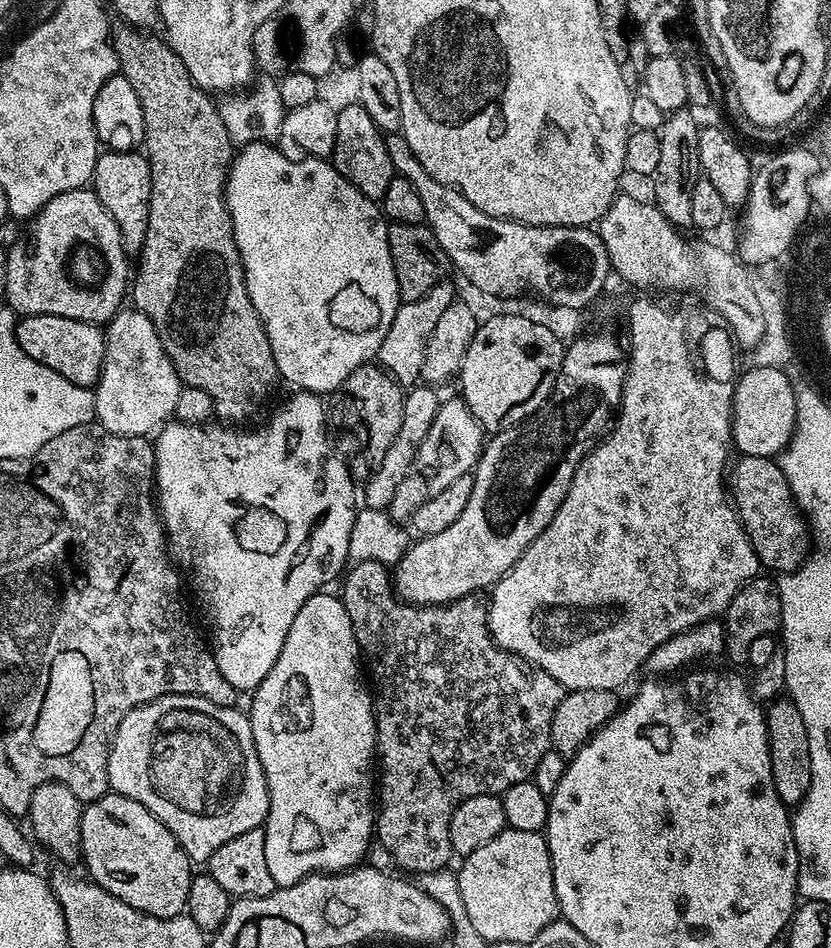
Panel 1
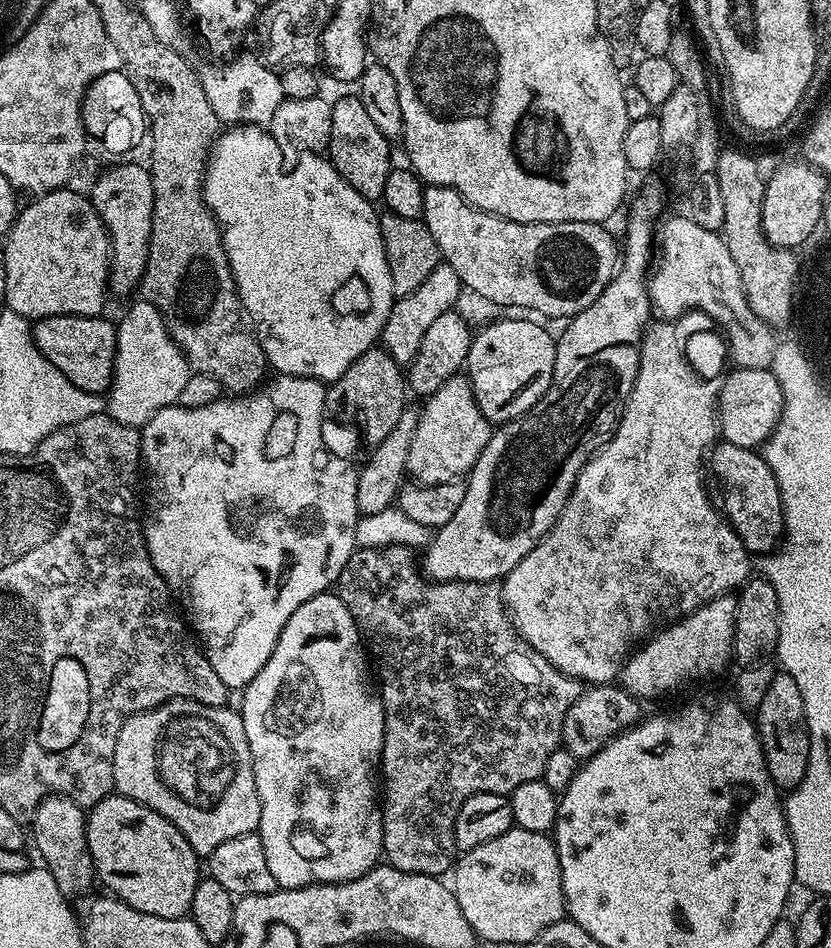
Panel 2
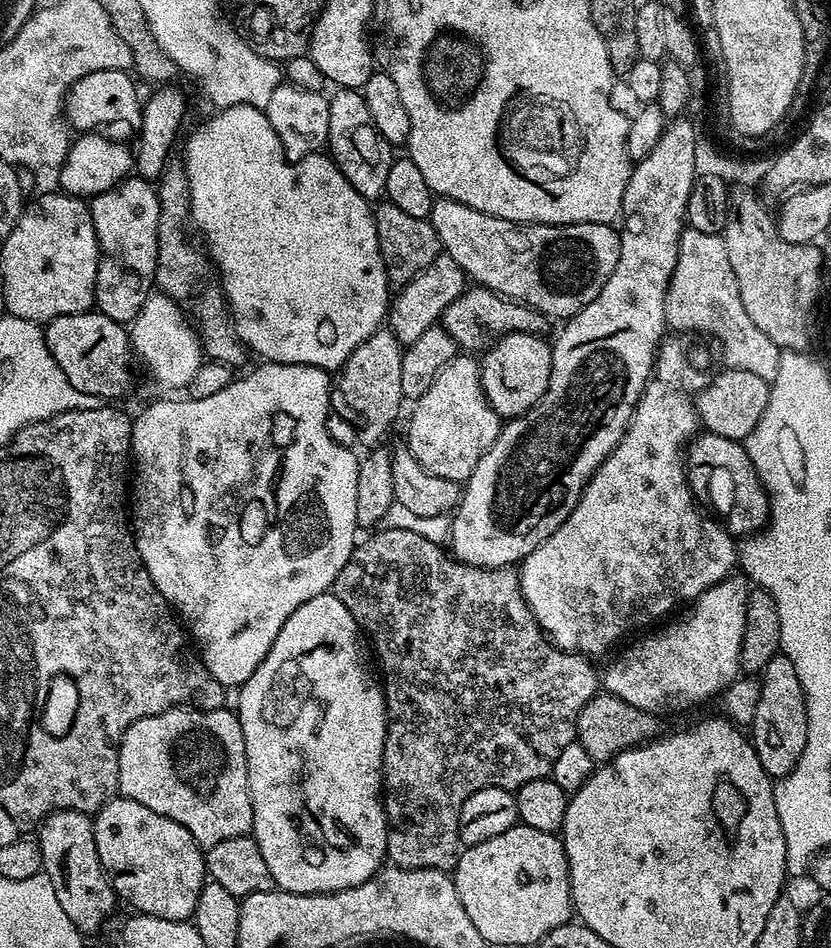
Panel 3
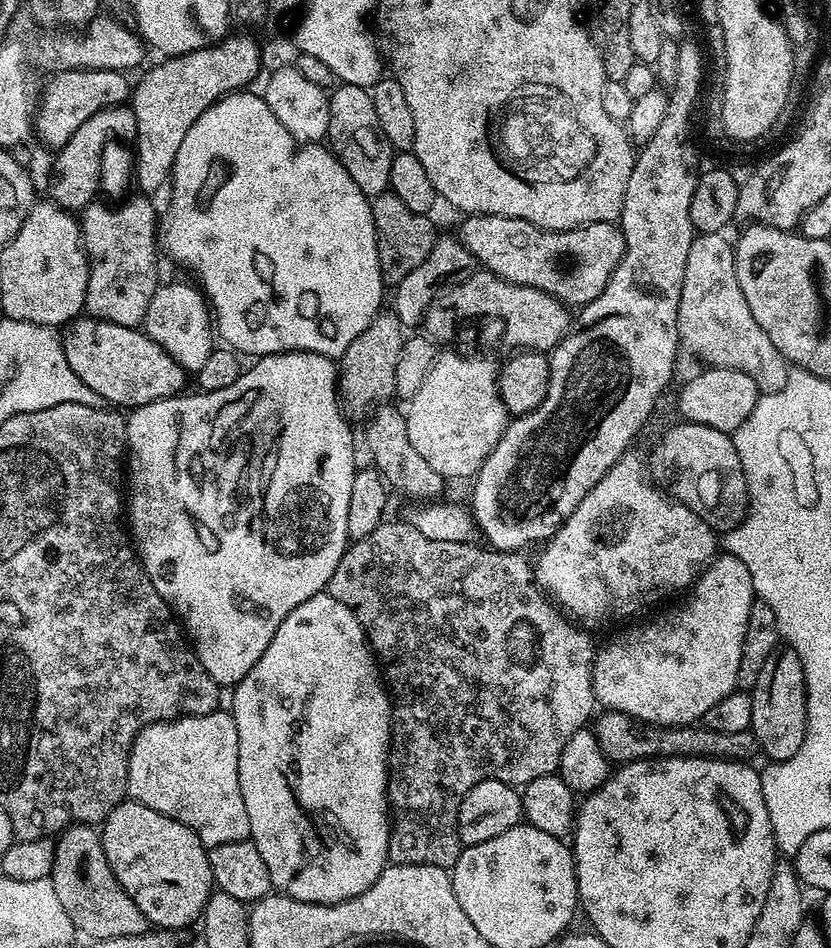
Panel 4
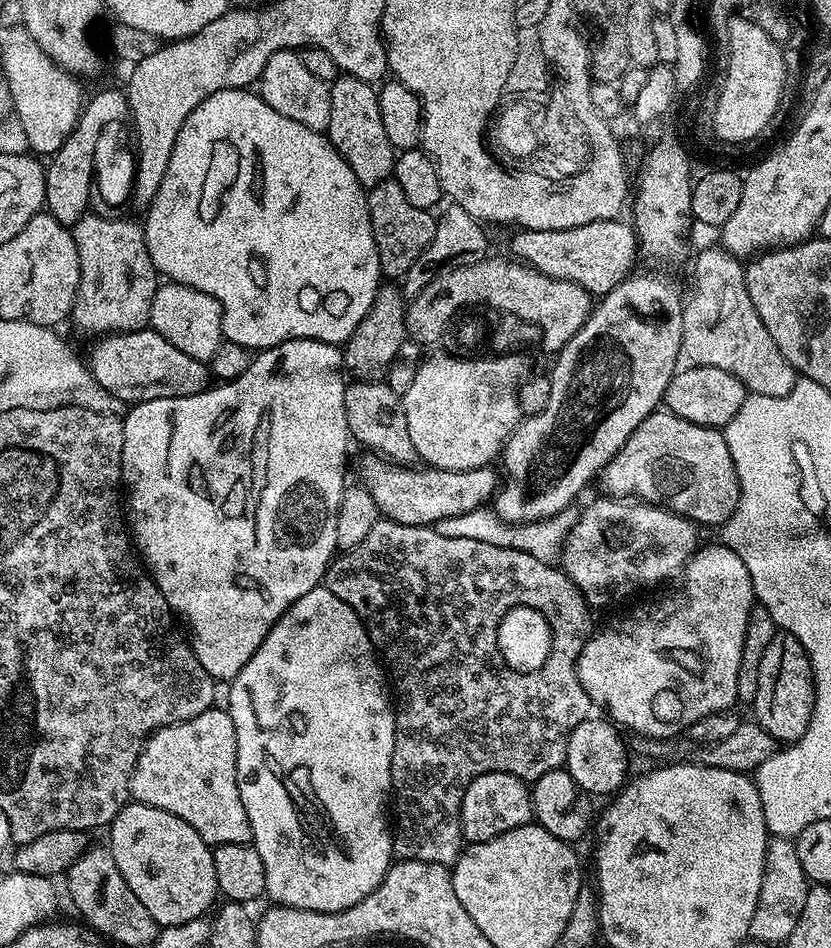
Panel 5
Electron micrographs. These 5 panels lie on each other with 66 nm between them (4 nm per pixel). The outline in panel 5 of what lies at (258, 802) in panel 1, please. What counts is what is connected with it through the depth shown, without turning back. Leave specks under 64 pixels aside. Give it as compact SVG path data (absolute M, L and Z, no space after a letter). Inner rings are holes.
M213 706L202 714L198 714L198 718L190 718L181 724L172 724L169 728L157 728L148 737L143 750L140 751L138 762L134 766L130 796L137 804L161 808L182 818L182 822L190 822L190 826L198 830L198 834L209 846L252 844L250 818L238 794L237 762L238 740L235 737L234 722L223 707Z

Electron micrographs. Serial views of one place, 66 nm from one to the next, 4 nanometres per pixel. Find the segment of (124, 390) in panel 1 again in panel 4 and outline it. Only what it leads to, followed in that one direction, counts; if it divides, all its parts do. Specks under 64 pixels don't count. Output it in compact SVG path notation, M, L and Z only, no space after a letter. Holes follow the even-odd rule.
M164 284L157 287L144 315L142 330L189 374L195 374L210 358L214 347L214 316L203 291L188 284Z

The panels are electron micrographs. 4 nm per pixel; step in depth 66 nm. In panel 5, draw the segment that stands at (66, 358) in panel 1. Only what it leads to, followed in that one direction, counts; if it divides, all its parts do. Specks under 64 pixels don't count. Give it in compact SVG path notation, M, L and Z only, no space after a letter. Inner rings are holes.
M145 326L137 332L117 332L95 341L92 353L86 356L88 371L114 398L131 406L154 398L186 398L204 391L210 384L210 368L205 361L182 354L170 346L162 334Z

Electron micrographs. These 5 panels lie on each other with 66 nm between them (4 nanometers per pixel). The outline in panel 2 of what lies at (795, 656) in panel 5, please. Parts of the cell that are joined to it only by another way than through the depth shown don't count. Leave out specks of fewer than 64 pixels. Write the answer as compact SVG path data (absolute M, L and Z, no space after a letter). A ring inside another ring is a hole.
M777 671L769 689L766 690L762 702L754 710L756 735L760 737L760 745L766 758L766 770L770 770L770 778L776 783L777 789L791 790L800 785L808 769L810 758L810 738L808 737L808 715L806 706L802 706L802 690L798 690L798 682L789 672Z

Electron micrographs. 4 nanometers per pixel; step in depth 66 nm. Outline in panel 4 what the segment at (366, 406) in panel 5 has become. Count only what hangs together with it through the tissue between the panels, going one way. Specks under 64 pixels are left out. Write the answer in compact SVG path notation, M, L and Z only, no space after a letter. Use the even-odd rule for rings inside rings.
M380 406L371 413L372 421L364 432L364 440L368 443L368 452L372 455L371 463L377 472L384 477L389 489L401 492L409 496L412 502L432 502L444 492L445 477L440 476L426 463L426 458L414 450L410 442L407 419L396 408L392 406Z

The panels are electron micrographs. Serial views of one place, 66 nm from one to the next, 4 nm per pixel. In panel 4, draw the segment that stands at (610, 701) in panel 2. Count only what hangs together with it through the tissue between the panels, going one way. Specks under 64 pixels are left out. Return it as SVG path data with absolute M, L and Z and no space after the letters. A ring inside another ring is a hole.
M609 710L601 711L595 717L594 731L609 761L615 762L617 765L631 764L633 760L659 760L661 756L716 756L719 760L748 762L753 759L751 756L757 755L758 752L756 735L750 730L746 732L711 732L710 729L703 726L677 726L671 728L665 724L648 724L645 720L639 720L630 714Z

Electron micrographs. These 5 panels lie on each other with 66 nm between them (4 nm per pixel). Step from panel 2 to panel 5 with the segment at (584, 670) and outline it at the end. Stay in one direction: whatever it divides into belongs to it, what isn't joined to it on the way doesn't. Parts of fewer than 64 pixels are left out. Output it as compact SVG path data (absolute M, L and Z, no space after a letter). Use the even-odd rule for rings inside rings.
M599 498L583 513L579 513L578 519L574 527L569 530L568 538L564 542L564 550L562 553L562 571L564 575L572 580L572 585L579 590L581 596L584 597L584 603L591 606L593 609L604 608L607 604L612 604L615 600L624 600L627 596L635 594L639 588L652 588L659 580L668 580L672 575L675 577L677 573L683 569L684 565L688 563L693 552L698 547L696 541L696 532L698 532L697 525L693 524L685 516L679 516L677 512L672 512L668 508L659 508L657 504L646 504L643 500L635 498Z

